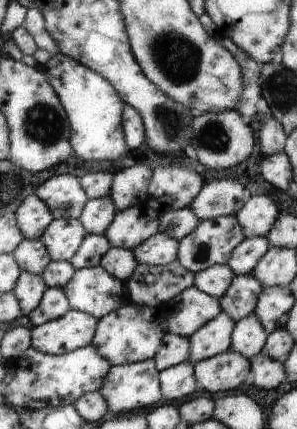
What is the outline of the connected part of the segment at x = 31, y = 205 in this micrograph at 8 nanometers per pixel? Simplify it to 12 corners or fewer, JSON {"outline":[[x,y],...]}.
{"outline":[[33,193],[17,214],[23,234],[42,239],[56,219]]}

